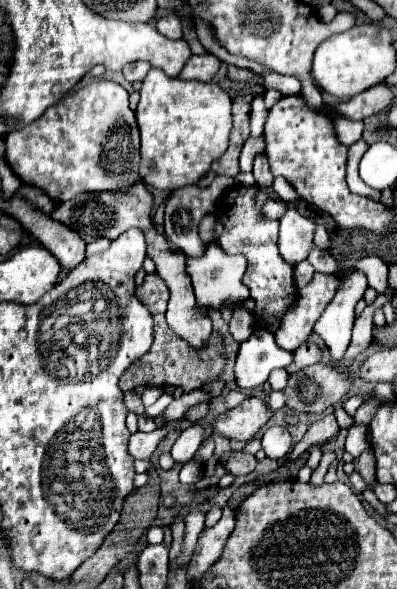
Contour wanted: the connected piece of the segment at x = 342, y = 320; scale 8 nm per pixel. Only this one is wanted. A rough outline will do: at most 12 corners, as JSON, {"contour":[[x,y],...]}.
{"contour":[[351,272],[315,324],[331,360],[341,360],[349,342],[355,304],[367,276]]}

